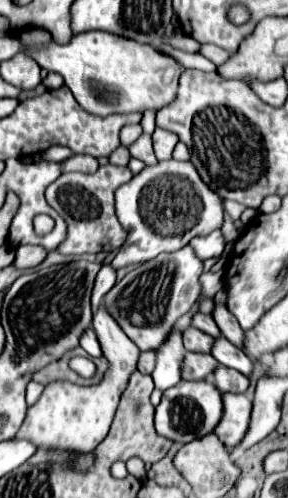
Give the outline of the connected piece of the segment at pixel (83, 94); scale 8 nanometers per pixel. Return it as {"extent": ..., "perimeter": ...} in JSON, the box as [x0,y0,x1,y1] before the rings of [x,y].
{"extent":[29,30,183,118],"perimeter":[[[101,30],[77,34],[65,46],[51,42],[45,48],[29,54],[39,62],[41,68],[59,72],[65,78],[65,86],[69,86],[83,110],[103,118],[109,114],[161,110],[175,100],[175,90],[183,72],[179,62],[163,54],[159,48]]]}

